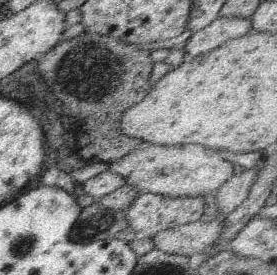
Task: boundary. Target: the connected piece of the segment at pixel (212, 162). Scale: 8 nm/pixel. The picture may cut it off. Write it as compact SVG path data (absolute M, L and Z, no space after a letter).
M145 146L136 148L111 163L113 174L125 178L125 184L137 188L140 193L163 194L170 198L202 197L217 194L219 188L238 172L221 154L201 146Z

